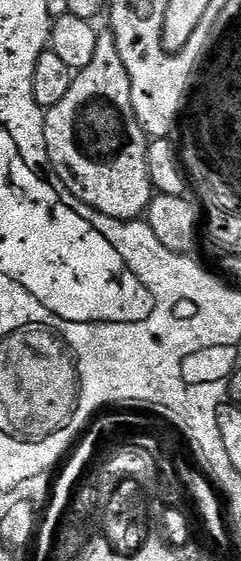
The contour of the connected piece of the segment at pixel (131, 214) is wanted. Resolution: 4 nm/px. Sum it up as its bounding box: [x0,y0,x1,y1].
[44,31,154,221]

